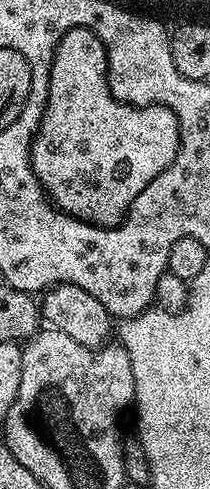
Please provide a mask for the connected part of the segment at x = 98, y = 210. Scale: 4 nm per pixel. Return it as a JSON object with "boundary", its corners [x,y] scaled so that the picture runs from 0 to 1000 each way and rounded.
{"boundary":[[[410,53],[352,55],[352,59],[319,63],[300,72],[300,80],[281,80],[271,100],[252,108],[252,127],[224,151],[224,188],[205,243],[186,252],[176,274],[157,280],[157,299],[148,301],[157,356],[176,360],[181,374],[190,374],[233,409],[252,413],[267,425],[333,436],[338,442],[367,444],[424,460],[462,460],[471,466],[519,468],[538,462],[567,462],[595,450],[595,442],[614,438],[614,427],[643,415],[643,407],[662,407],[681,382],[700,382],[700,374],[719,374],[719,366],[738,366],[738,358],[757,358],[776,350],[795,350],[795,342],[814,342],[814,333],[833,325],[857,299],[862,262],[852,260],[852,243],[800,219],[786,215],[610,215],[567,202],[548,202],[548,194],[519,176],[510,104],[448,59],[424,59]]]}

